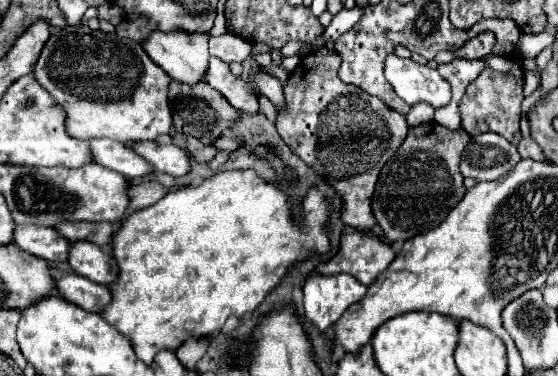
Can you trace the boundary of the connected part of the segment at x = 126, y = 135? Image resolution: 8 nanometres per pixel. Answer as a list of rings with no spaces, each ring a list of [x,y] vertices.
[[[85,24],[67,26],[51,34],[33,74],[67,112],[67,132],[73,138],[111,138],[135,144],[157,140],[171,130],[173,118],[167,98],[171,78],[133,40],[101,30],[93,32]]]

